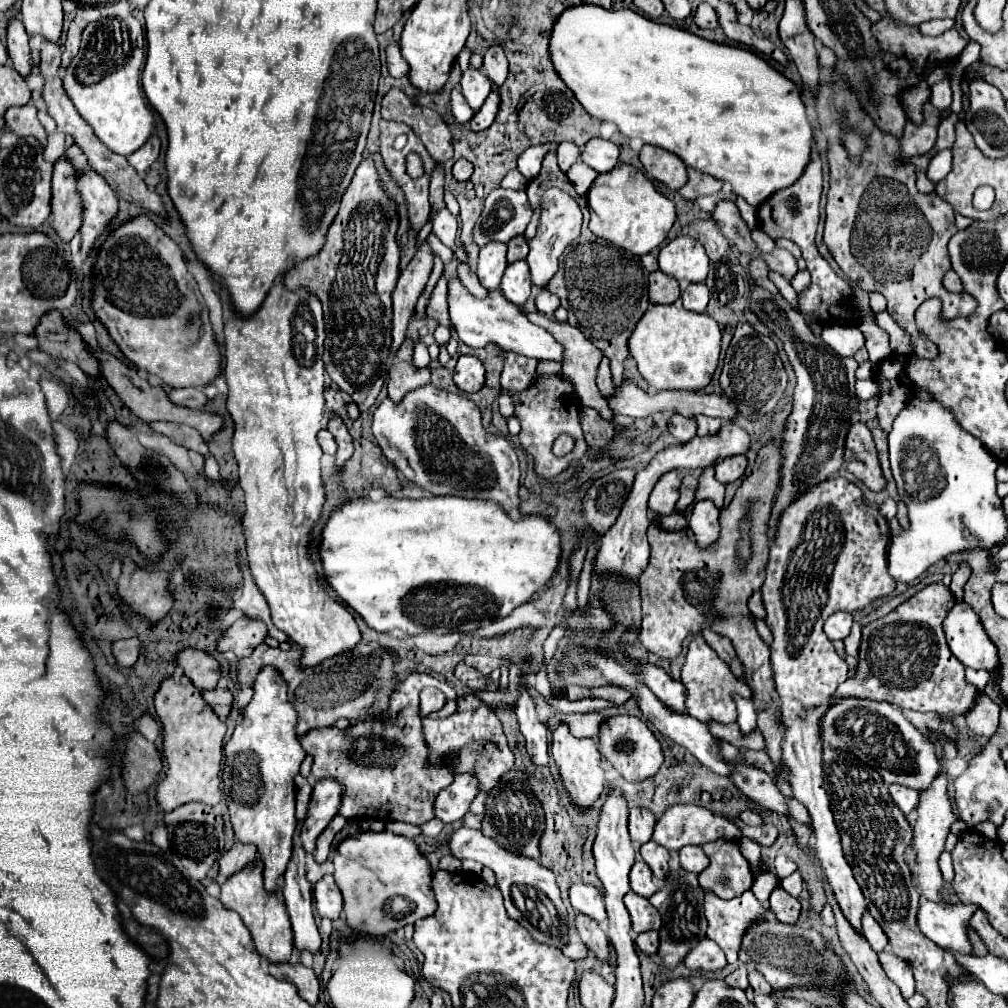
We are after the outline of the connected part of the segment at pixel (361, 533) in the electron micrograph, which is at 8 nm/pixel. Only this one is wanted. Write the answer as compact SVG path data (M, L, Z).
M359 497L359 499L351 499L351 501L345 501L339 509L331 511L331 517L327 519L323 531L321 531L321 541L319 541L319 555L321 555L321 565L323 565L323 579L325 583L333 589L333 593L345 603L349 605L355 613L361 615L361 619L375 631L379 633L397 633L397 631L403 631L403 635L417 635L417 633L423 633L423 631L437 631L437 633L469 633L469 631L475 631L487 623L493 623L495 619L503 619L507 617L515 607L519 607L521 603L529 601L529 597L539 591L549 579L551 575L555 573L557 569L557 559L559 559L559 553L561 553L561 547L559 547L559 531L545 519L545 517L521 517L519 521L513 521L497 503L487 503L487 501L477 501L477 499L463 499L463 497L429 497L429 499L397 499L397 497L383 497L379 501L371 501L367 497Z

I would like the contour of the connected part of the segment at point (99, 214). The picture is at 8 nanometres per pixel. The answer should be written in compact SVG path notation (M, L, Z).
M75 167L77 191L83 207L83 221L79 227L81 253L87 255L93 247L97 235L107 227L107 223L117 213L117 197L107 185L107 181L97 175L91 167Z

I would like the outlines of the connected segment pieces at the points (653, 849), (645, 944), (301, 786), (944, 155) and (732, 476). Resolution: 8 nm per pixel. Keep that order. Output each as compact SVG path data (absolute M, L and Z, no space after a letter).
M647 841L641 845L641 857L651 867L653 875L659 881L665 881L669 875L669 851L665 847L659 847L655 841Z
M647 931L647 933L641 933L637 939L635 939L637 947L645 953L645 955L655 955L657 953L657 947L659 947L659 933L655 931Z
M297 775L295 777L295 787L297 787L297 793L295 793L295 809L297 809L297 819L303 821L305 819L305 813L307 813L307 803L309 803L309 797L311 797L311 783L303 777L303 775Z
M943 149L943 151L939 151L935 157L931 157L929 169L927 169L927 177L931 177L931 181L937 183L937 181L941 181L949 171L951 171L951 149Z
M733 455L733 457L725 457L723 461L715 463L715 479L723 485L737 481L747 467L747 459L745 455Z

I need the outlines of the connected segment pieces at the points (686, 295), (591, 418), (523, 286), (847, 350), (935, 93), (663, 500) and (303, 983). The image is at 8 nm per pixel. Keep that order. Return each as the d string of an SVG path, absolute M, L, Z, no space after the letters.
M689 283L681 293L683 307L695 313L703 313L707 307L707 301L709 301L709 291L705 283Z
M589 407L581 409L581 425L583 425L583 437L589 447L607 449L611 445L613 425L603 421L595 409Z
M515 261L507 265L499 287L511 303L517 303L521 307L531 295L531 277L529 277L527 261Z
M835 323L835 325L823 327L821 339L833 351L839 351L841 357L855 355L855 351L859 351L863 347L863 341L865 341L861 331L857 331L855 327L847 325L847 323Z
M943 79L941 83L935 83L931 85L931 97L929 97L929 103L939 109L939 111L947 111L949 105L953 101L953 91L949 87L949 79Z
M677 471L665 473L651 491L649 509L657 515L675 513L675 505L679 499L679 485L681 485L681 479L677 477Z
M283 963L283 965L269 965L269 973L279 981L289 981L297 987L299 997L311 1005L319 999L319 981L311 967L301 963Z

